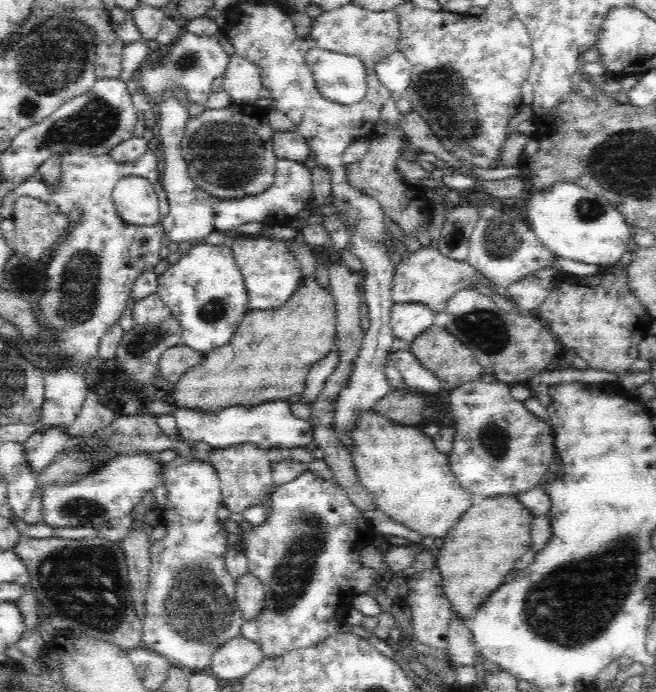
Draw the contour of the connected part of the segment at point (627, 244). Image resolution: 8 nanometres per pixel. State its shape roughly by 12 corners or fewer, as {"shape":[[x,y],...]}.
{"shape":[[572,182],[532,190],[527,221],[552,254],[610,266],[634,228]]}

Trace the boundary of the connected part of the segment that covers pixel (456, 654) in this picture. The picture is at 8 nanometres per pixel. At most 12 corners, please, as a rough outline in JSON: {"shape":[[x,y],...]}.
{"shape":[[454,613],[447,654],[455,667],[477,666],[479,660],[466,620]]}

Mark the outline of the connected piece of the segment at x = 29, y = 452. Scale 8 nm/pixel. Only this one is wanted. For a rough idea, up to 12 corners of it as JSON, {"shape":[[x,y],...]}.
{"shape":[[46,426],[25,440],[25,457],[38,473],[70,440],[66,426]]}

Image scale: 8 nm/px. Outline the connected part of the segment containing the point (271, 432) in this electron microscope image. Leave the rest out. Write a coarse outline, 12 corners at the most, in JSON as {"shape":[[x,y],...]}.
{"shape":[[288,399],[220,412],[177,407],[183,446],[306,447],[310,419]]}

